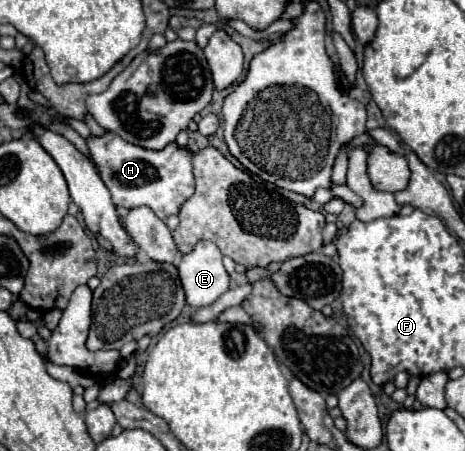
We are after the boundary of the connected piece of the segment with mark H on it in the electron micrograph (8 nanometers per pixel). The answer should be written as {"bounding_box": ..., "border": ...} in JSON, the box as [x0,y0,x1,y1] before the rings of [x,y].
{"bounding_box":[86,131,194,221],"border":[[[106,131],[102,137],[88,135],[86,143],[90,149],[92,163],[96,165],[104,185],[112,193],[114,205],[126,209],[146,205],[162,221],[166,221],[168,215],[176,215],[182,203],[194,195],[194,173],[192,173],[194,153],[190,149],[180,149],[178,143],[170,143],[160,151],[152,151],[128,143],[112,131]]]}

